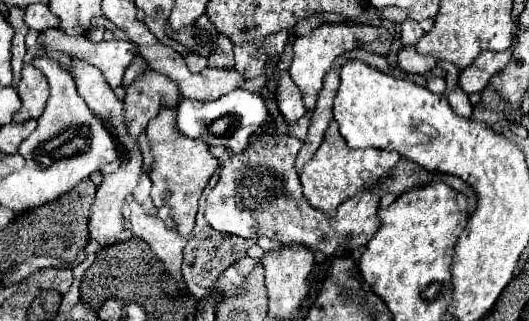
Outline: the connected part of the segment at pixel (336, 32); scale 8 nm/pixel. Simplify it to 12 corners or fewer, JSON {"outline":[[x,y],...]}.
{"outline":[[321,24],[293,44],[289,74],[315,108],[333,60],[385,34]]}

